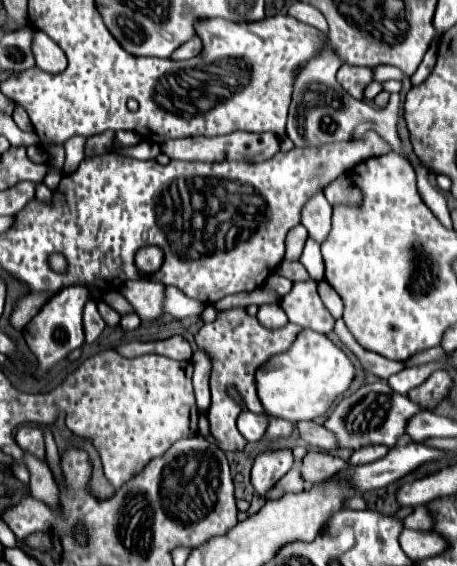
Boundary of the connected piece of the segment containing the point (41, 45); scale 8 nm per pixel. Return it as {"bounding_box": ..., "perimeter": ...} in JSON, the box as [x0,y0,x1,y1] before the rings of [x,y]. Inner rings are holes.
{"bounding_box":[32,30,66,73],"perimeter":[[[37,30],[33,37],[32,53],[36,66],[46,73],[60,73],[66,69],[64,51],[46,33]]]}

